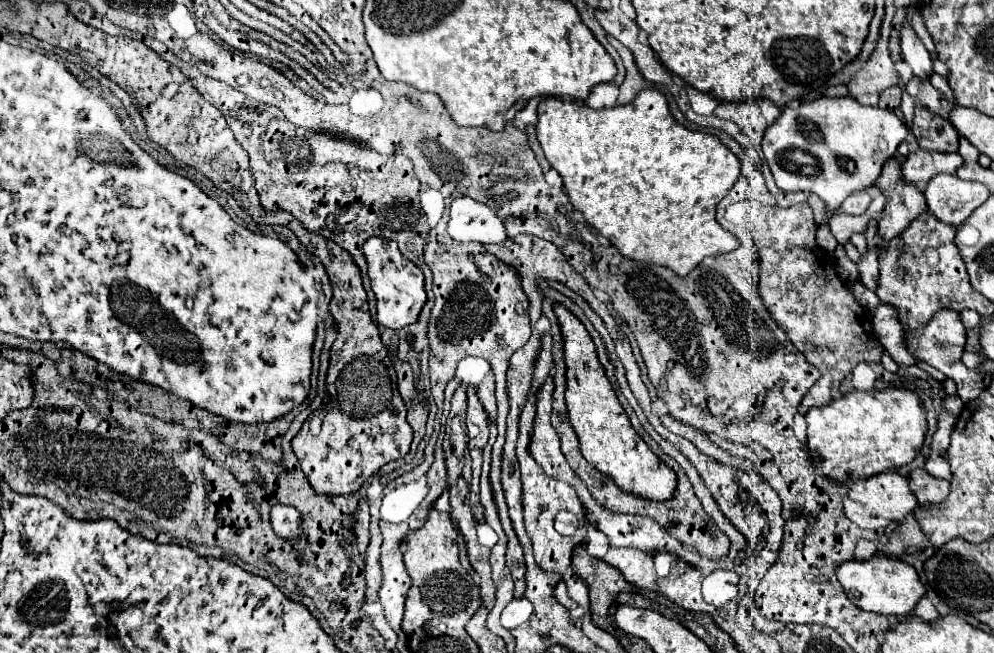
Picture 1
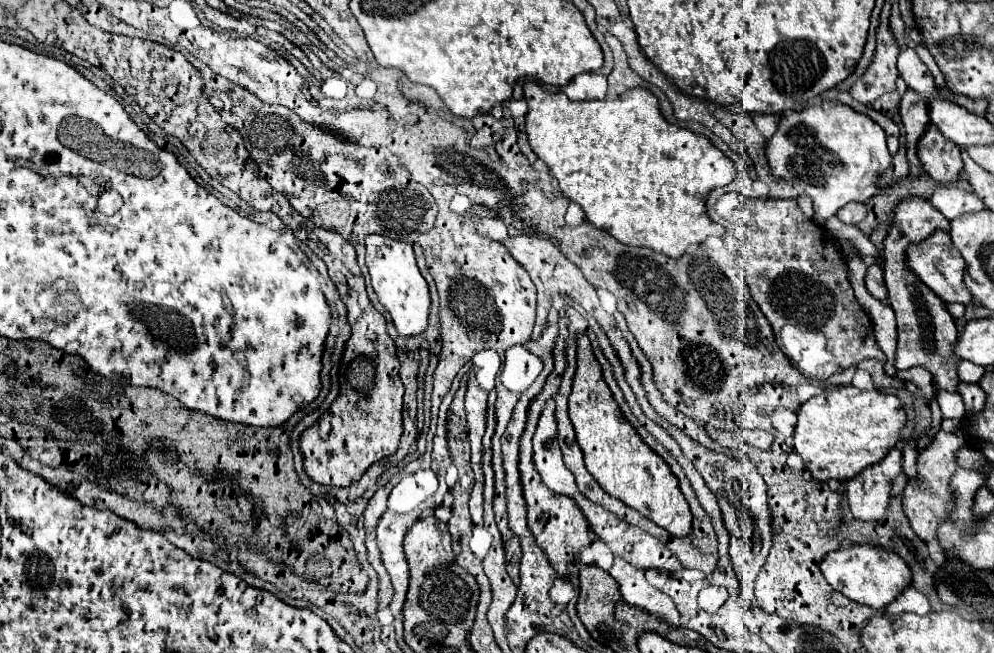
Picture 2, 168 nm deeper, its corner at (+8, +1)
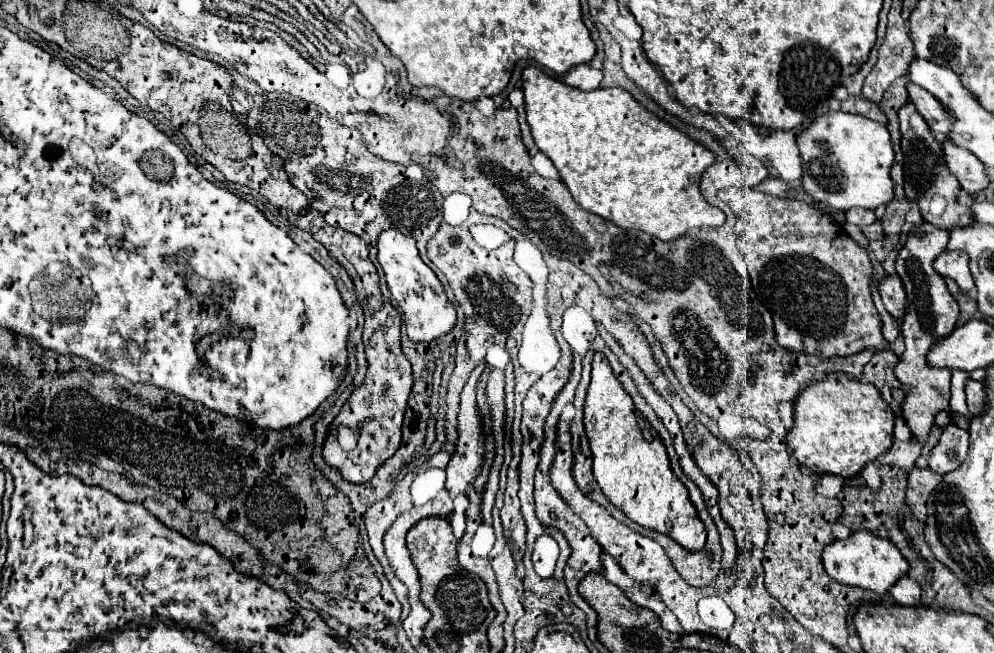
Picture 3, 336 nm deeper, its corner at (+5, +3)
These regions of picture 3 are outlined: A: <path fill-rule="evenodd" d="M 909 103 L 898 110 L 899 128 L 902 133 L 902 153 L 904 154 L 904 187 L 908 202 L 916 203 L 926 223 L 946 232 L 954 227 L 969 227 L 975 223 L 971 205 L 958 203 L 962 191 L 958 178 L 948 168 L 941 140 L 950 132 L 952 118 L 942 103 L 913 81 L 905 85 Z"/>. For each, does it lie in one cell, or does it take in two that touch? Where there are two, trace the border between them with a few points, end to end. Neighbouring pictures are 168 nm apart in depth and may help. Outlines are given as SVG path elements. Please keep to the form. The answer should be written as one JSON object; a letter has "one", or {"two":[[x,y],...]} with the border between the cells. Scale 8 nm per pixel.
{"A":{"two":[[909,101],[927,127],[940,140]]}}

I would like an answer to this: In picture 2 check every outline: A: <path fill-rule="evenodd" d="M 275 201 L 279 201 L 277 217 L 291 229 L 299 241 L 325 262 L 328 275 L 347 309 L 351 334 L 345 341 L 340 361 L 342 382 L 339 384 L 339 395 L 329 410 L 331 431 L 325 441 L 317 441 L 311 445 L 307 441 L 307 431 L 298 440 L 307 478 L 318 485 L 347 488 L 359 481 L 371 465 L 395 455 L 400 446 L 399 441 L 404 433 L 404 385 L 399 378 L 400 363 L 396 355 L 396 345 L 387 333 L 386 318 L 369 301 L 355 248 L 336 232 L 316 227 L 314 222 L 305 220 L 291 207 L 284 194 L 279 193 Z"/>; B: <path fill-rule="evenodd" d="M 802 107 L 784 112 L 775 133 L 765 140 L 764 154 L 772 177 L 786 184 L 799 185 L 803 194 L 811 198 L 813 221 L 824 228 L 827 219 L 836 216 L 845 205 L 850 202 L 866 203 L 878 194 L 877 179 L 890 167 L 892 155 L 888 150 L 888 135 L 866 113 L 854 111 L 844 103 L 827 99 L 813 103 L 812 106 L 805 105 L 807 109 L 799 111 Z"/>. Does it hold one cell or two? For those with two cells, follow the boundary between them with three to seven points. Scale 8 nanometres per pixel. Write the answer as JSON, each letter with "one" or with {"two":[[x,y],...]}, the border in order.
{"A":"one","B":"one"}

